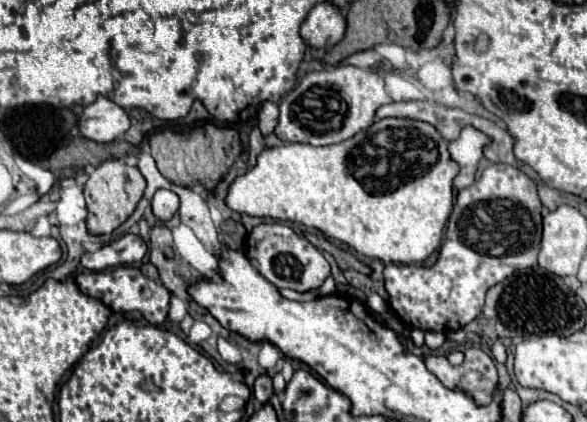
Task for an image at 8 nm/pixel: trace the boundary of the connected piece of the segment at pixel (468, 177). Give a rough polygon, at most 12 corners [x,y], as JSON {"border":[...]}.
{"border":[[449,142],[461,172],[453,180],[457,190],[471,186],[483,158],[479,142]]}

